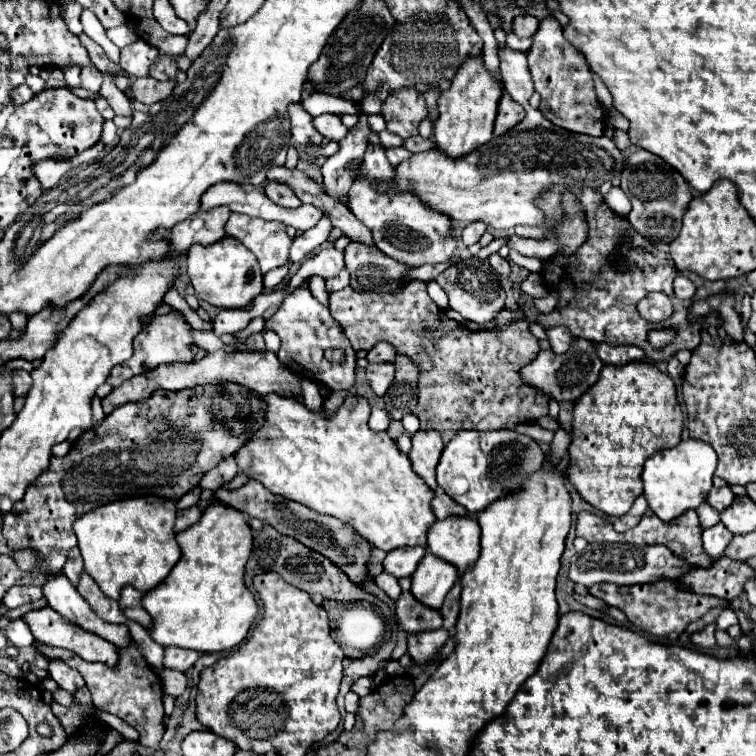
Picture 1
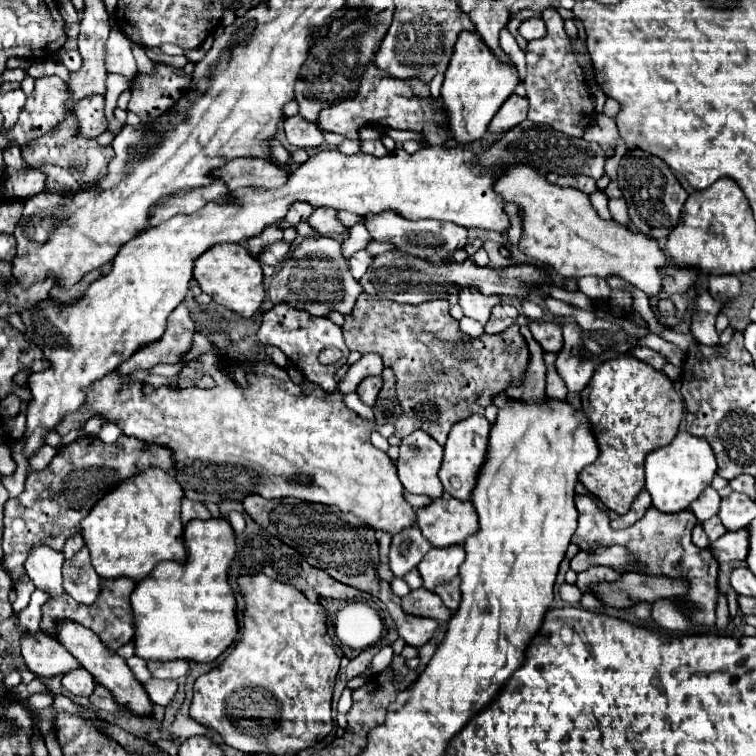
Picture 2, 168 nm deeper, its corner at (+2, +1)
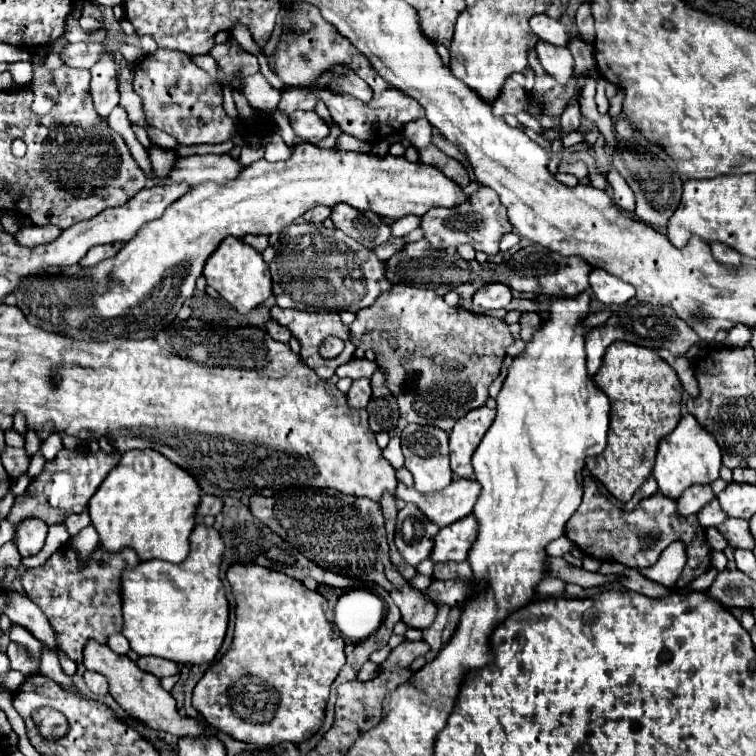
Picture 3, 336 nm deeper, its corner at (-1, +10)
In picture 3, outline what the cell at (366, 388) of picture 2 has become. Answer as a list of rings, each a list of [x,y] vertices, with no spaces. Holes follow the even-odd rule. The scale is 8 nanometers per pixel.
[[[358,378],[352,382],[352,388],[348,392],[348,404],[352,408],[366,408],[372,398],[372,384],[368,378]]]

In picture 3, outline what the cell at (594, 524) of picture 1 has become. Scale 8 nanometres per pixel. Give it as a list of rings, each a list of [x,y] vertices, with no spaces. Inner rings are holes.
[[[586,478],[584,482],[584,498],[576,514],[568,520],[566,526],[566,538],[572,540],[584,554],[594,556],[596,560],[614,560],[624,566],[638,566],[638,568],[650,568],[658,562],[660,552],[674,540],[682,540],[686,544],[688,562],[682,570],[682,576],[678,578],[676,586],[684,588],[704,572],[712,568],[710,552],[704,538],[704,528],[696,522],[690,522],[690,518],[684,518],[678,512],[678,504],[672,498],[664,498],[664,494],[656,492],[654,496],[642,500],[630,514],[624,514],[622,508],[614,506],[600,490],[598,486]]]

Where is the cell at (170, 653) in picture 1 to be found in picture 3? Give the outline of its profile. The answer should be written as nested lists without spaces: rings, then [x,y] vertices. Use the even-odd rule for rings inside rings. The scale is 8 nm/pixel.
[[[138,658],[138,662],[136,662],[142,670],[146,670],[146,672],[152,672],[154,676],[158,676],[158,678],[164,678],[164,676],[174,676],[174,674],[178,674],[180,672],[180,664],[176,664],[176,662],[168,662],[166,658]]]

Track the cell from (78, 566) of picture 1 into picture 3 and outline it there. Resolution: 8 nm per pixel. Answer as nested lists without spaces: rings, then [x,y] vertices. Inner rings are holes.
[[[82,512],[82,514],[72,514],[66,518],[66,530],[70,536],[76,536],[82,528],[86,528],[90,524],[90,518],[88,518],[88,512]]]

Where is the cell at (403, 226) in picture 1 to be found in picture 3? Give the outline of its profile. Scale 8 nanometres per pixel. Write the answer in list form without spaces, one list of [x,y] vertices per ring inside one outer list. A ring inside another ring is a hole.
[[[480,188],[476,190],[470,200],[464,206],[456,208],[432,208],[422,216],[420,230],[424,232],[424,238],[432,248],[450,248],[460,244],[472,244],[476,250],[482,250],[486,254],[498,254],[498,244],[504,232],[512,230],[506,208],[500,204],[500,198],[494,190]]]

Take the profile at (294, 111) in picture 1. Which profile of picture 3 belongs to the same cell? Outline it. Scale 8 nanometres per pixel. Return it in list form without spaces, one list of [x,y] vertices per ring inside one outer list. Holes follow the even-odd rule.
[[[292,112],[290,126],[302,140],[320,140],[330,132],[324,120],[316,112]]]

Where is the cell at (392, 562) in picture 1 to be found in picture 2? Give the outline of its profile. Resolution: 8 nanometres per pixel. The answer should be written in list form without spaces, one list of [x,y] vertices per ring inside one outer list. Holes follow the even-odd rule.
[[[417,525],[397,533],[391,541],[391,551],[389,551],[389,565],[395,577],[403,577],[411,569],[415,569],[429,549],[431,543],[423,537]]]

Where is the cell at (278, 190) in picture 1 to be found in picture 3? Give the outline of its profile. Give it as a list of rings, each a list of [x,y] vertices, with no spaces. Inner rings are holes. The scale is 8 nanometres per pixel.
[[[316,206],[316,208],[310,208],[302,218],[308,224],[320,224],[328,216],[330,216],[330,208],[328,206]]]

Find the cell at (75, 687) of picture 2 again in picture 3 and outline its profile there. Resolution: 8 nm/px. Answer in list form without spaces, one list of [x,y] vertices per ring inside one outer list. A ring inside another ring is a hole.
[[[86,670],[82,676],[84,676],[84,682],[86,682],[88,690],[90,690],[94,696],[104,696],[104,694],[108,692],[108,682],[106,682],[106,678],[104,678],[102,674]]]

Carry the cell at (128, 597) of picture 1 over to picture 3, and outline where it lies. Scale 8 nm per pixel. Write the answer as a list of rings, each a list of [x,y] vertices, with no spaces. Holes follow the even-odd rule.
[[[62,546],[42,566],[24,572],[22,586],[28,598],[46,614],[52,628],[56,630],[60,648],[74,662],[82,662],[82,648],[86,640],[94,638],[104,644],[112,634],[122,632],[124,620],[120,578],[126,568],[134,568],[138,562],[140,560],[134,550],[104,554],[104,550],[98,548],[90,560],[86,560],[84,568],[80,568],[76,562],[76,552],[70,546]]]

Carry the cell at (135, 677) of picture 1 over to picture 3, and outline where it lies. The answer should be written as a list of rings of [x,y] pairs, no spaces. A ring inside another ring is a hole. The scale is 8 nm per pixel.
[[[10,594],[8,596],[8,604],[6,604],[6,610],[4,614],[12,620],[12,624],[18,624],[22,628],[26,628],[38,642],[42,642],[48,650],[56,652],[58,658],[60,658],[60,666],[68,672],[68,675],[73,675],[77,669],[77,664],[74,660],[70,660],[60,648],[58,648],[58,642],[56,642],[56,632],[54,628],[50,626],[48,618],[44,618],[44,614],[40,612],[40,608],[28,600],[26,596],[20,596],[20,594]]]

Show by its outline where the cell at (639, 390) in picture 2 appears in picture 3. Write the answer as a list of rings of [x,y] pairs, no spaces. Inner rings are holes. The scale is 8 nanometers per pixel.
[[[614,342],[602,368],[594,374],[596,386],[610,398],[610,432],[606,450],[588,460],[586,468],[620,502],[628,502],[644,484],[654,466],[658,442],[680,422],[682,384],[676,372],[654,350],[628,342]]]

